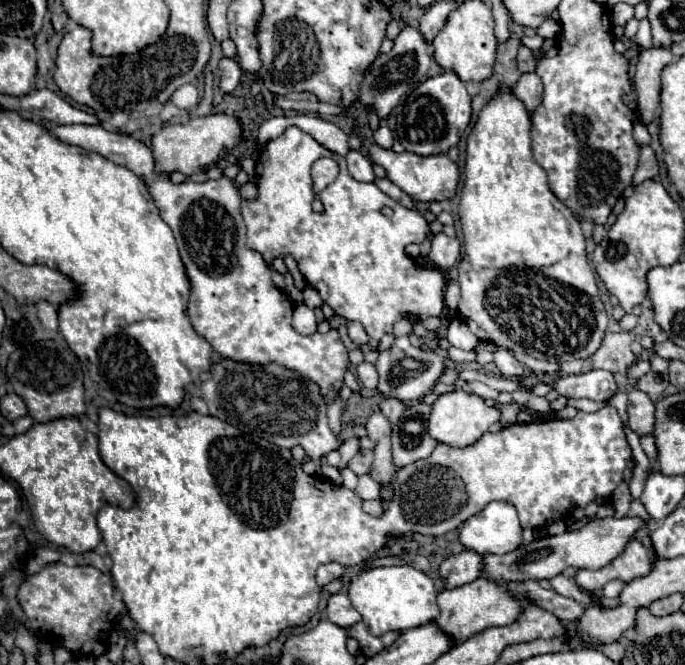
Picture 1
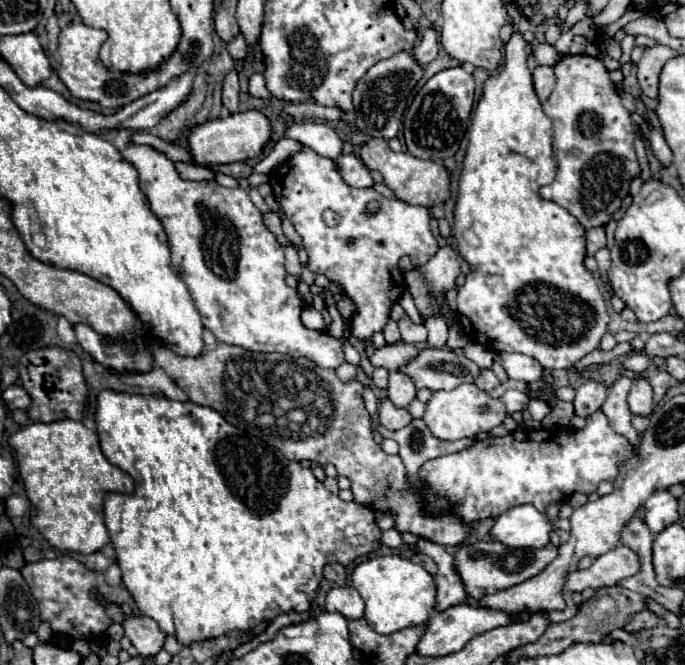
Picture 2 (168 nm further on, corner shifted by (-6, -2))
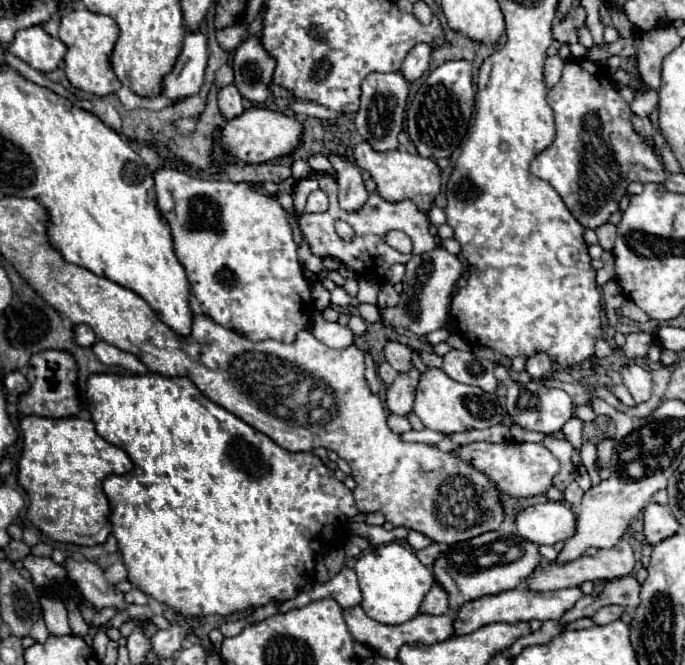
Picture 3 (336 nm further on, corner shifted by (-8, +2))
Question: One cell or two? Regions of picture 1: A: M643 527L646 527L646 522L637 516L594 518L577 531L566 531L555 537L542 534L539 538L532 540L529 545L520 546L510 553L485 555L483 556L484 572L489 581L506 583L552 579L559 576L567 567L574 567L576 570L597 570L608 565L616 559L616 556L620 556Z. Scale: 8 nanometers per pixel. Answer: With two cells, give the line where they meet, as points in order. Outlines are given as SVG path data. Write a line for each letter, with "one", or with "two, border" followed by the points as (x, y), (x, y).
A: one

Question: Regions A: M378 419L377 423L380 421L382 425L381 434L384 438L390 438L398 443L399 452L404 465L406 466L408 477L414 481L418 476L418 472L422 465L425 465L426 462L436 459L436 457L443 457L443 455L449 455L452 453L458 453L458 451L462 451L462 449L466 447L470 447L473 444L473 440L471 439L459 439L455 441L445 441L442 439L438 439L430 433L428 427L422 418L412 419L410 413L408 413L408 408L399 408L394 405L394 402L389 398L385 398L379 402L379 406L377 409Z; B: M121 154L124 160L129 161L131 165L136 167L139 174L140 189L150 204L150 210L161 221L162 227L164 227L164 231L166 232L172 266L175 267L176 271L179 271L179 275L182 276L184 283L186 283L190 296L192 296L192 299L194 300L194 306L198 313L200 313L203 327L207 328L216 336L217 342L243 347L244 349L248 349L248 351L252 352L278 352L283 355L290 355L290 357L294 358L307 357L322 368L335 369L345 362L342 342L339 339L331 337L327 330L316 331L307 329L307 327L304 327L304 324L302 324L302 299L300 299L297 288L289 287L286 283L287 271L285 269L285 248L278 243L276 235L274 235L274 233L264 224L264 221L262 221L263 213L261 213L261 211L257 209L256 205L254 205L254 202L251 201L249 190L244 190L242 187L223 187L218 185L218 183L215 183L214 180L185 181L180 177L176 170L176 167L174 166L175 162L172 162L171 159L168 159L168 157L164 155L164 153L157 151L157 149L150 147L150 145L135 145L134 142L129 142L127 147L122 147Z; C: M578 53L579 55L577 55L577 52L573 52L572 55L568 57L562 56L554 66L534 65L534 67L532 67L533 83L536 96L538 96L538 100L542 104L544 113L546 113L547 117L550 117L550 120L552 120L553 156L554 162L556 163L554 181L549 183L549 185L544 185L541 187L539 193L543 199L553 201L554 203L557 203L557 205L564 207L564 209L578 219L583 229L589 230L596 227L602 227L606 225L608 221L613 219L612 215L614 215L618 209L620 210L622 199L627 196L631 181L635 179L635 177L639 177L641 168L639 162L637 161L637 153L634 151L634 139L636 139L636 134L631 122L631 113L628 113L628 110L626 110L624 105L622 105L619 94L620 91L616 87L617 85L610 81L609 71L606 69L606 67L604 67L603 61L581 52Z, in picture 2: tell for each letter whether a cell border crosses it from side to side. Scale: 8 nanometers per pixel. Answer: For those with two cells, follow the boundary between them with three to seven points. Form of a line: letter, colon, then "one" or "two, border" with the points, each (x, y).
A: two, border (412, 419), (406, 426), (384, 430)
B: one
C: two, border (553, 66), (554, 86), (542, 104)

